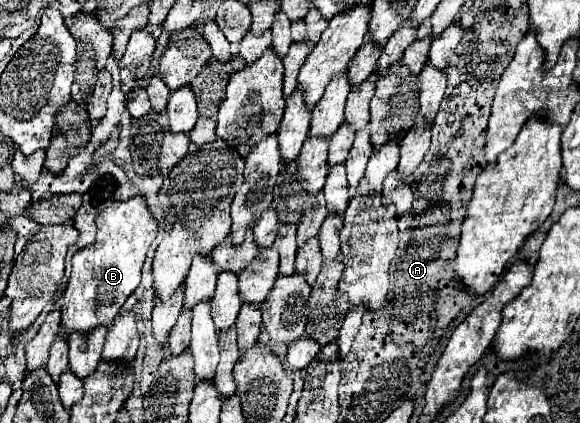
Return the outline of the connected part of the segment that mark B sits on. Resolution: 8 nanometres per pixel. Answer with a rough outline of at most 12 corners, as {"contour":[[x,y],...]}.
{"contour":[[139,195],[97,215],[73,255],[65,337],[113,323],[157,221]]}

